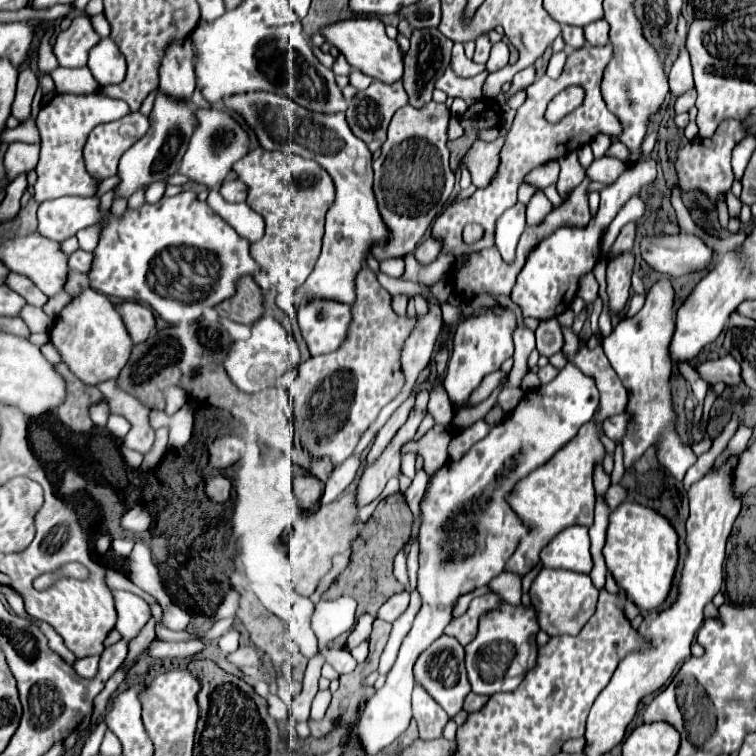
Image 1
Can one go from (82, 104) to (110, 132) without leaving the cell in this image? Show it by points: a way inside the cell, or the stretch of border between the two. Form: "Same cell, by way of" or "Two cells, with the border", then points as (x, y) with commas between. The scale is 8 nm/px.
Two cells, with the border (99, 184), (87, 172), (84, 163), (83, 150), (87, 138), (98, 125), (117, 121), (131, 112)

